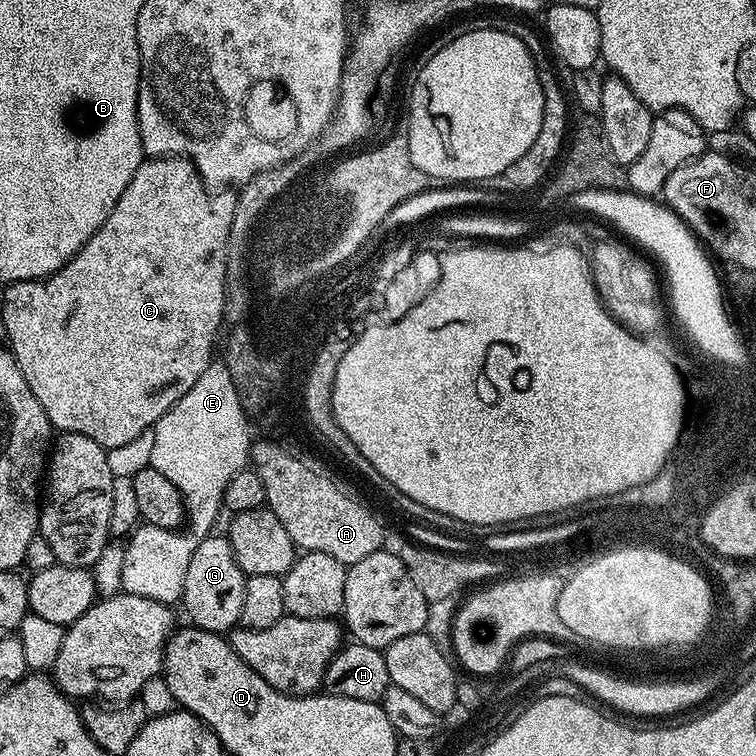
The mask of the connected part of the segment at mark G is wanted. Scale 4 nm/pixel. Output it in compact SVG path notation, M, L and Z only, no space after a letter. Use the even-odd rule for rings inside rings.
M209 534L198 542L186 570L182 605L191 627L227 634L240 624L242 598L246 598L246 577L227 535Z

